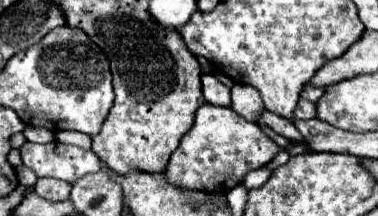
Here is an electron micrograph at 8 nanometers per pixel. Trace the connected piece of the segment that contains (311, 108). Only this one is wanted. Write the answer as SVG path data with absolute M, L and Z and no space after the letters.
M300 99L296 107L296 119L314 119L316 117L316 105L308 99Z

